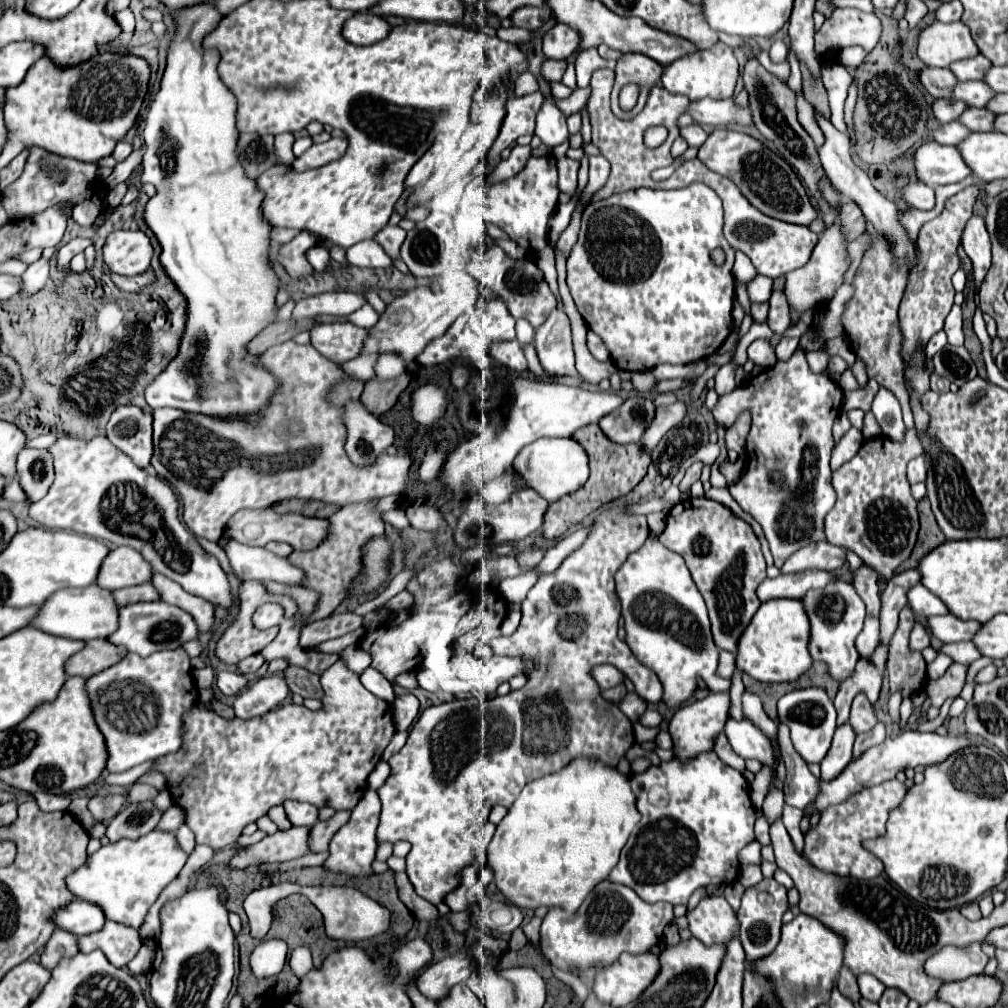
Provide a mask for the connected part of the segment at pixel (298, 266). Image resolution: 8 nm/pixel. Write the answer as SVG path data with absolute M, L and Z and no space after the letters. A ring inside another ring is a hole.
M300 232L292 242L284 244L280 248L280 260L292 276L298 278L298 276L306 276L312 272L312 266L306 260L306 250L314 244L316 244L316 240L310 232Z

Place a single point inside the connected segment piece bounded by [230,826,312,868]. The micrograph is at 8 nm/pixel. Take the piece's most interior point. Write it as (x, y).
(289, 844)

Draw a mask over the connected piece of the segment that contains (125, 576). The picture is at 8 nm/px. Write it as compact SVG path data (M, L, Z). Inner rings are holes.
M118 546L106 556L96 584L108 590L120 590L150 582L152 576L152 566L142 558L142 554L138 554L138 550L130 546Z

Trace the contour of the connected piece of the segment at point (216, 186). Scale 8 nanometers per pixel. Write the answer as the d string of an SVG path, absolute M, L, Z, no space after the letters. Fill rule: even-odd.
M200 4L200 6L190 6L190 8L184 8L184 10L176 10L174 12L174 18L178 22L178 34L174 36L172 44L170 44L170 50L168 50L168 64L166 64L166 72L164 72L164 78L162 78L162 86L160 86L160 92L154 96L154 102L150 104L148 108L148 114L146 114L146 128L144 128L144 140L148 144L148 152L144 154L144 160L142 160L142 166L144 166L144 174L142 174L142 182L150 182L156 186L156 196L152 196L146 206L144 206L144 222L148 224L148 228L154 232L154 236L158 238L160 242L160 264L166 272L166 276L174 282L174 286L178 286L178 290L182 290L182 296L186 298L186 326L184 326L184 334L180 338L180 348L178 348L178 354L176 358L166 366L166 370L162 370L154 382L150 382L146 386L146 402L150 408L178 408L182 412L192 412L192 414L206 414L206 416L212 416L212 418L252 418L254 414L258 416L268 404L270 404L270 398L274 394L274 390L278 390L278 380L274 378L274 374L270 374L260 362L258 362L258 354L250 354L248 352L248 344L252 342L254 336L260 334L260 330L264 330L268 324L272 324L278 316L278 306L276 306L276 294L278 294L278 288L280 288L280 278L278 274L274 272L272 264L270 264L270 258L268 258L268 252L270 252L270 246L272 246L272 226L266 222L266 218L262 218L262 190L258 190L258 184L250 178L246 178L246 172L244 168L240 166L240 160L236 156L236 148L238 148L238 128L236 128L236 100L234 100L234 94L228 90L228 86L224 82L220 82L220 76L216 72L216 66L218 66L218 52L214 50L204 50L202 48L202 38L214 30L214 26L218 26L218 22L222 20L222 16L216 12L214 4ZM174 150L174 160L176 160L176 168L174 172L166 178L164 176L164 168L162 168L162 160L164 160L164 154L172 152ZM196 341L202 341L200 349L197 346ZM200 352L204 352L200 358L201 363L204 365L199 370L199 375L202 375L202 382L198 378L194 378L192 372L187 368L187 364L197 358Z

